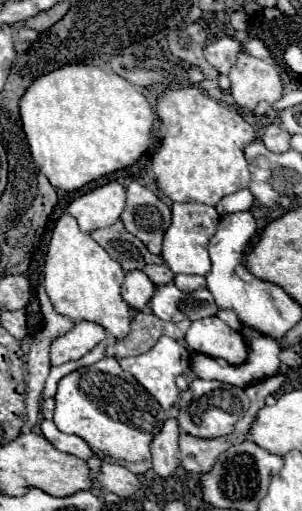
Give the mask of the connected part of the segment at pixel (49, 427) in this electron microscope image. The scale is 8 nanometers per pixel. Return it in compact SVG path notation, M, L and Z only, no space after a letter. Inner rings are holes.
M42 421L42 425L40 425L44 431L44 437L58 449L58 451L64 451L64 453L70 453L70 455L74 455L74 457L80 457L80 459L84 459L84 461L88 461L88 459L92 459L92 457L96 457L96 453L92 453L92 449L90 449L90 445L82 439L82 437L76 437L76 435L66 435L66 433L62 433L56 425L54 425L54 421Z

